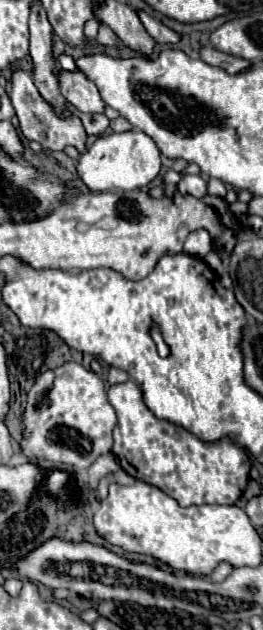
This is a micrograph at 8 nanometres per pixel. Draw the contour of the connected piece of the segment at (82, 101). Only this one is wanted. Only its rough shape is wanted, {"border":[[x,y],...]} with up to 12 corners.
{"border":[[60,70],[60,94],[78,112],[104,112],[84,74]]}

